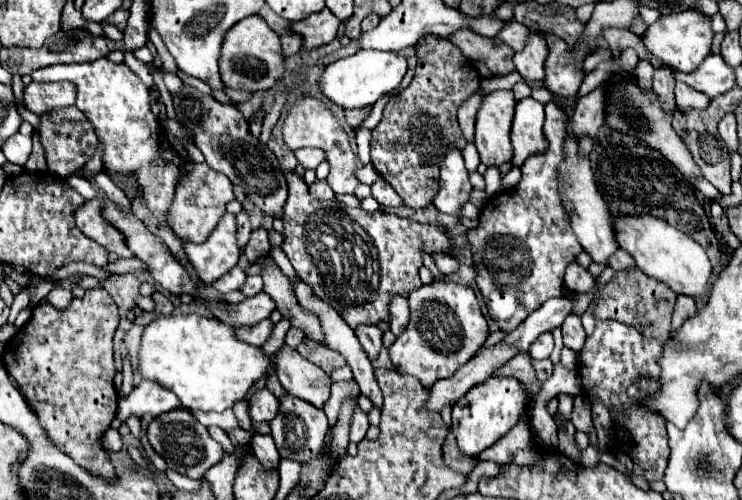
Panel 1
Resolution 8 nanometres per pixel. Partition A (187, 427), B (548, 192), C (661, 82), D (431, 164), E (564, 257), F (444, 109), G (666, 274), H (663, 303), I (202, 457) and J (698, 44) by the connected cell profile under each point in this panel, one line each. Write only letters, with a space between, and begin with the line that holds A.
A I
B E
C
D F
G
H
J

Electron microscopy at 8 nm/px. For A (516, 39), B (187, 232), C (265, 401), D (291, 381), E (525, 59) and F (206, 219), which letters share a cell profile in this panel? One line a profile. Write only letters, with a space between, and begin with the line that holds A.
A
B F
C
D
E

